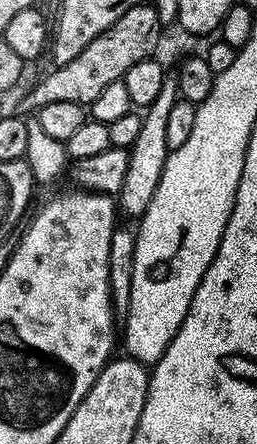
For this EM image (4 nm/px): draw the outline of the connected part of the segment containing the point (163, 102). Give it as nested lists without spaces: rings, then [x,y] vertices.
[[[165,80],[158,99],[150,103],[142,113],[142,131],[138,131],[138,139],[134,139],[128,150],[130,164],[126,167],[126,179],[122,182],[118,194],[118,209],[133,219],[144,216],[146,207],[150,207],[150,199],[154,199],[154,191],[158,191],[158,179],[162,179],[162,171],[166,167],[169,149],[166,147],[166,123],[174,103],[178,100],[178,85],[175,80]]]

